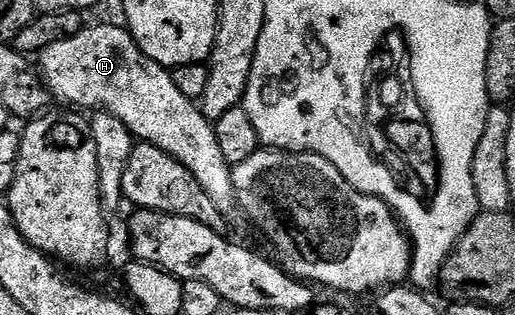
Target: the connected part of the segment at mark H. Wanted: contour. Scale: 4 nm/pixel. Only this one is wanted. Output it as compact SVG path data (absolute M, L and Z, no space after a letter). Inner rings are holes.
M112 25L83 27L80 34L69 36L45 48L40 54L40 60L42 82L50 89L55 101L63 100L66 104L75 104L78 107L75 109L78 110L90 108L89 110L111 112L116 118L120 118L120 122L124 122L124 126L128 126L128 130L139 141L172 154L172 158L188 166L196 182L204 186L208 198L216 202L216 210L220 210L223 216L230 218L233 217L233 212L239 211L238 199L234 193L234 169L224 158L220 142L216 142L213 123L195 101L180 94L173 75L162 64L157 64L142 53L130 31Z

